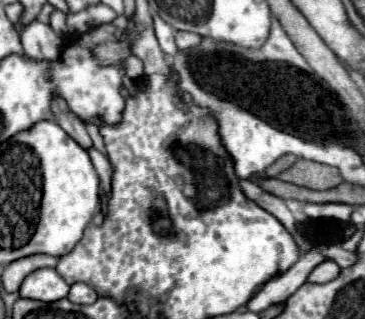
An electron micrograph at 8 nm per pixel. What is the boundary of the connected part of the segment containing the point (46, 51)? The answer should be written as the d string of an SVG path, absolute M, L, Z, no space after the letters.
M37 19L19 29L19 39L25 55L29 55L31 59L57 59L63 47L55 31L47 23L41 23Z

